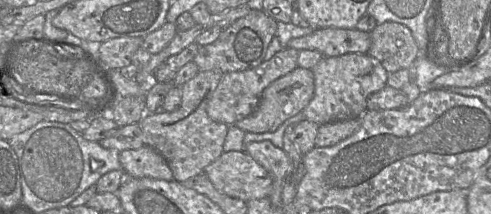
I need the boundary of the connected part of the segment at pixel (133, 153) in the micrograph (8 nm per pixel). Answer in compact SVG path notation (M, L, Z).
M150 146L121 151L120 163L127 175L133 178L174 180L165 158Z

